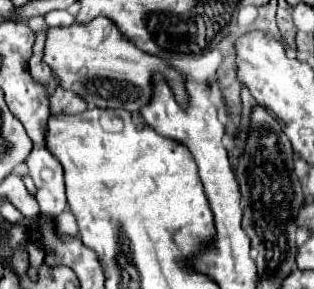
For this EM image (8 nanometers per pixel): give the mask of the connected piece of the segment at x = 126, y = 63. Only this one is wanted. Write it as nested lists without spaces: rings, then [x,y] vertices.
[[[95,17],[83,25],[73,23],[69,27],[51,27],[45,39],[43,63],[51,67],[61,87],[79,95],[89,107],[121,107],[125,111],[139,111],[149,103],[149,79],[153,71],[165,71],[165,75],[169,75],[169,83],[173,83],[173,91],[177,91],[177,101],[185,103],[181,73],[159,57],[137,49],[117,31],[117,27],[113,27],[109,19],[103,17]]]

